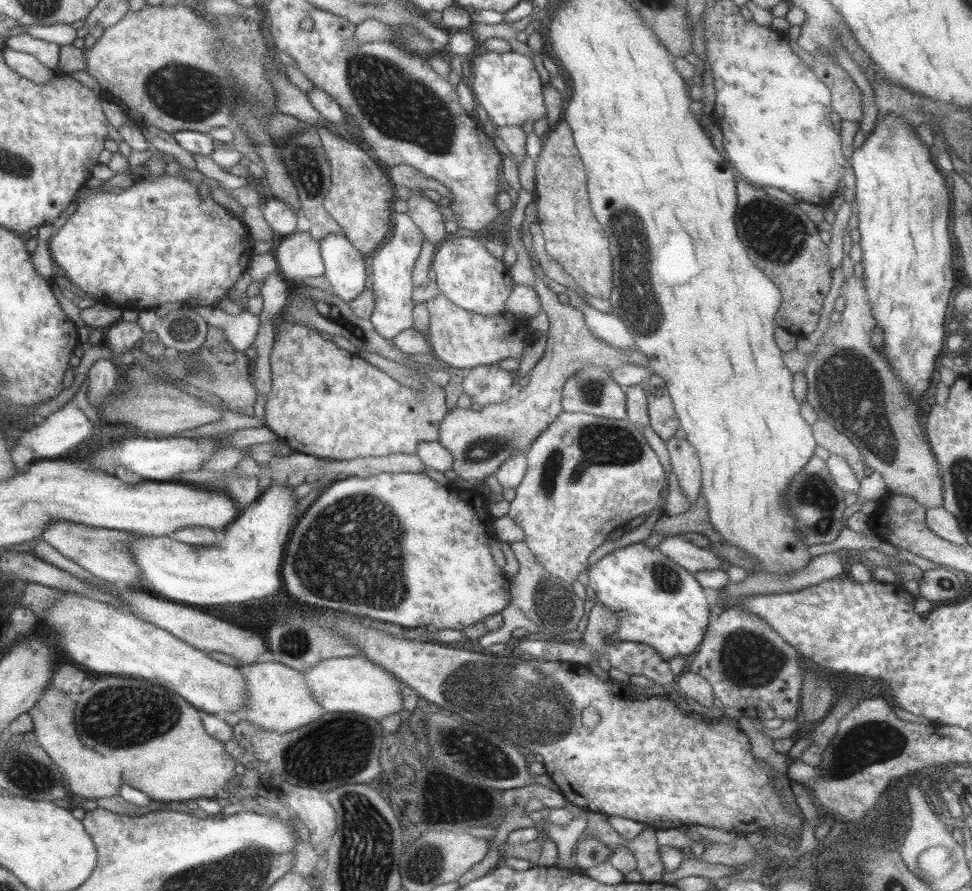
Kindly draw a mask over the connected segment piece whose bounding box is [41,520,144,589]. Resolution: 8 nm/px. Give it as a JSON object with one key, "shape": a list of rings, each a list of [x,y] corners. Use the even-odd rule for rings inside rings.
{"shape":[[[53,520],[46,525],[41,538],[44,538],[48,544],[52,544],[57,552],[90,572],[96,579],[116,585],[120,589],[144,584],[142,572],[130,554],[131,540],[133,540],[131,532],[86,526],[86,524],[68,522],[67,520]]]}

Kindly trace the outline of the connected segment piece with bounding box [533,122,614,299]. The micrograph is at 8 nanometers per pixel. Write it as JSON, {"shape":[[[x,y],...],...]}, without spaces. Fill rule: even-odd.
{"shape":[[[566,122],[550,129],[543,141],[542,152],[535,163],[535,189],[537,223],[543,231],[545,249],[560,266],[582,287],[596,298],[609,298],[613,289],[613,256],[609,236],[598,222],[589,201],[585,164]]]}

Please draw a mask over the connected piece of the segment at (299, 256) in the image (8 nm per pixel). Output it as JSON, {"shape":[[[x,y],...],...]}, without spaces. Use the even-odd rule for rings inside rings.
{"shape":[[[298,230],[287,237],[279,238],[273,248],[273,252],[279,264],[278,272],[288,280],[300,282],[303,277],[313,278],[315,276],[323,276],[325,273],[319,241],[314,240],[308,230]]]}

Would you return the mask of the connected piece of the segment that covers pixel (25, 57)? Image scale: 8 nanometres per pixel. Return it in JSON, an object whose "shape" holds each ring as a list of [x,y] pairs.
{"shape":[[[8,46],[2,47],[1,51],[6,64],[34,84],[46,84],[52,77],[56,77],[55,70],[44,66],[33,54],[20,52]]]}

